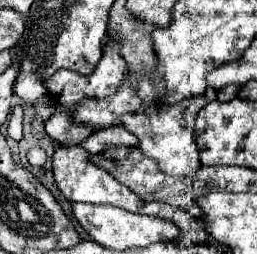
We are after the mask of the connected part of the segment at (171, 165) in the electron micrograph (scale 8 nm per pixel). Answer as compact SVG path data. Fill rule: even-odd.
M201 97L201 99L185 99L177 105L169 105L169 107L151 107L147 109L147 113L129 113L127 117L123 117L123 127L129 129L131 133L135 133L139 137L139 149L157 161L159 169L163 173L169 175L189 175L193 173L201 161L199 161L199 151L195 145L195 135L193 135L193 123L195 123L195 115L197 111L215 97Z

